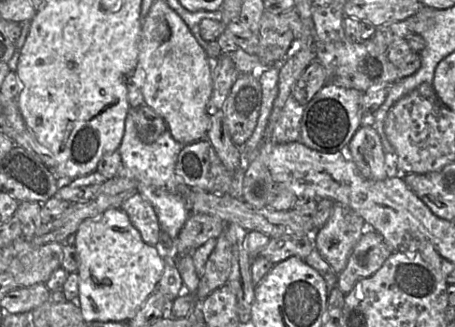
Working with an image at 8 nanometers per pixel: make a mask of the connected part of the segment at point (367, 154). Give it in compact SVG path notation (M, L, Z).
M360 126L352 137L349 148L352 152L352 159L362 176L372 180L388 178L386 152L374 127Z

